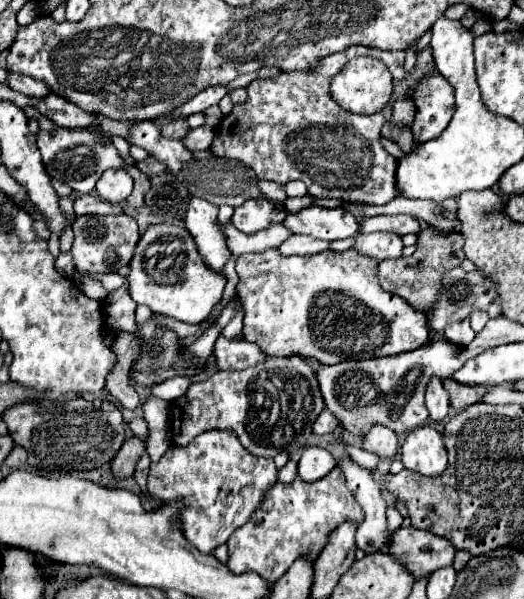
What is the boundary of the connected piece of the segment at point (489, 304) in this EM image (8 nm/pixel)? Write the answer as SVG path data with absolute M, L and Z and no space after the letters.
M456 267L456 269L448 271L444 277L444 289L438 297L438 305L428 315L430 327L436 329L438 333L442 333L446 329L446 325L450 325L452 321L470 317L472 311L486 311L492 319L496 319L502 315L502 303L498 301L498 293L494 291L494 283L490 283L488 275L482 275L480 271L466 273L462 267Z

